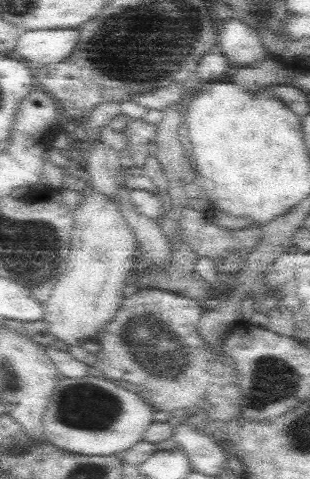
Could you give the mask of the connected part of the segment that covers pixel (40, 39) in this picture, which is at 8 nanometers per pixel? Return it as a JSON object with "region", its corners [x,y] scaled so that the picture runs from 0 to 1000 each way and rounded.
{"region":[[[123,61],[74,65],[58,77],[52,106],[84,123],[97,144],[206,127],[255,92],[258,61]]]}

